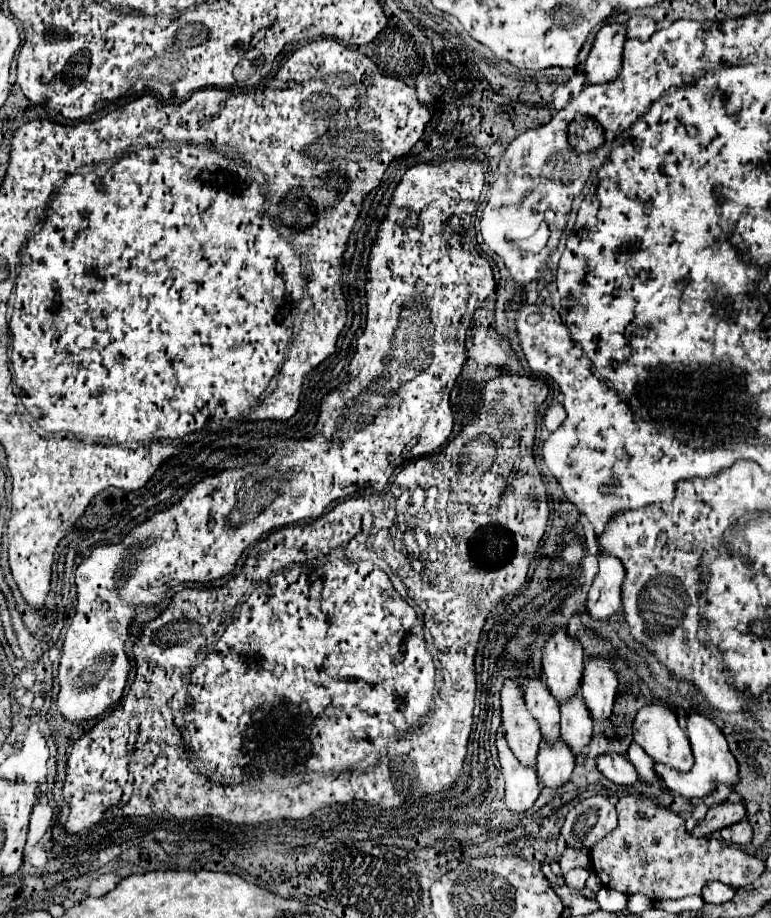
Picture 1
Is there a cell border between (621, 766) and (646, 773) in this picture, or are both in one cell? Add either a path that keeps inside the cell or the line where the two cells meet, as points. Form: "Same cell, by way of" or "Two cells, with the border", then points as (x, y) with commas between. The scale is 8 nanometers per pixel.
Two cells, with the border (626, 754), (626, 756), (629, 758), (629, 761), (631, 761), (631, 763), (635, 766), (635, 769), (637, 770), (639, 781)

